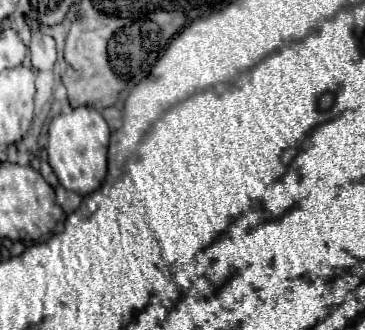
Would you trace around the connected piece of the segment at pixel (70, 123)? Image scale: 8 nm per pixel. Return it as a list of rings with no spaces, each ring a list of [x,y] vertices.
[[[92,106],[74,108],[70,114],[52,118],[48,128],[48,162],[60,184],[80,196],[98,190],[108,172],[108,142],[110,128],[102,114]]]

